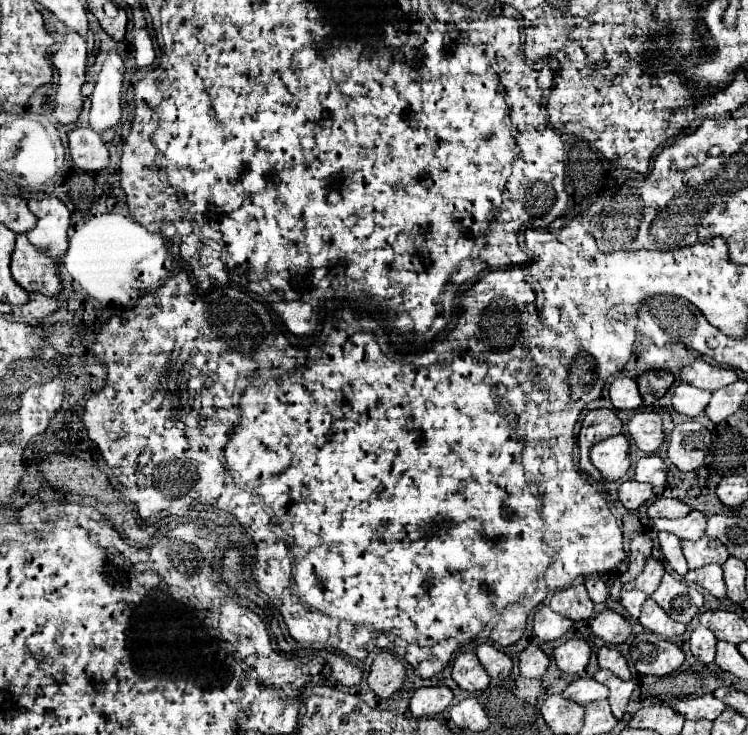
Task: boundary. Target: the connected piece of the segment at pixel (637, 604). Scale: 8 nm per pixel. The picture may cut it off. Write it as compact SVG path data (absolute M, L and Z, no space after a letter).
M623 591L621 605L627 609L627 613L629 613L629 617L631 617L633 621L637 621L639 611L641 611L641 605L643 605L645 599L647 599L645 593L639 593L639 591Z

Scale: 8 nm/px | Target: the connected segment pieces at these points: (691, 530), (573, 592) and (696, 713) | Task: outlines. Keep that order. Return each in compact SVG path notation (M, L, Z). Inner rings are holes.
M691 511L683 519L651 519L655 531L675 533L679 539L701 539L705 535L707 517L701 511Z
M571 585L567 589L555 591L555 595L551 597L551 609L555 609L557 613L571 617L573 621L583 621L589 619L593 613L593 601L589 599L585 585Z
M711 693L703 695L703 697L689 697L677 703L675 707L679 713L683 713L685 719L717 719L727 705L723 701L719 701L717 697L713 697Z

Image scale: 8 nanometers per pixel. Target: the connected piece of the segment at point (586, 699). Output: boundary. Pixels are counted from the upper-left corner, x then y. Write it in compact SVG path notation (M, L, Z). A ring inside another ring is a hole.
M583 677L583 679L569 683L561 695L571 699L571 701L577 701L579 705L587 705L591 701L607 699L609 689L603 683L597 683L593 677Z

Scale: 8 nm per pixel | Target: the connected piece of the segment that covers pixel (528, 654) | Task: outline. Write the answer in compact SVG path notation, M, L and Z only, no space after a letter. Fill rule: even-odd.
M531 643L521 655L519 655L519 669L525 677L541 677L549 667L549 657L541 647Z

